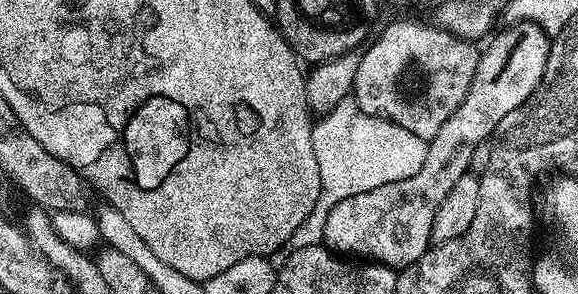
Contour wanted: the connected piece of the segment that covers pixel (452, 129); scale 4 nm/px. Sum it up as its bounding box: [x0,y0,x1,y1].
[322,22,550,269]

